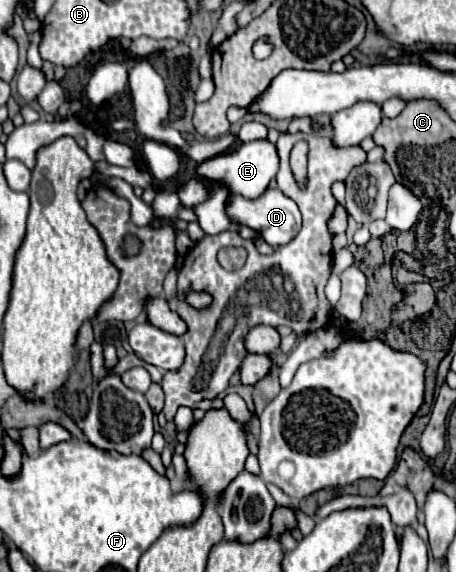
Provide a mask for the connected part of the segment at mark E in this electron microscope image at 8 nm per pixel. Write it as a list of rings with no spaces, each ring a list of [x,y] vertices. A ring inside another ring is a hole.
[[[257,139],[257,141],[243,143],[233,153],[219,155],[219,157],[213,157],[213,159],[201,163],[197,171],[205,179],[219,181],[219,183],[227,185],[231,195],[243,195],[247,199],[257,199],[267,189],[267,185],[275,177],[277,169],[279,169],[279,157],[277,157],[275,145],[271,141],[267,141],[267,139]]]

